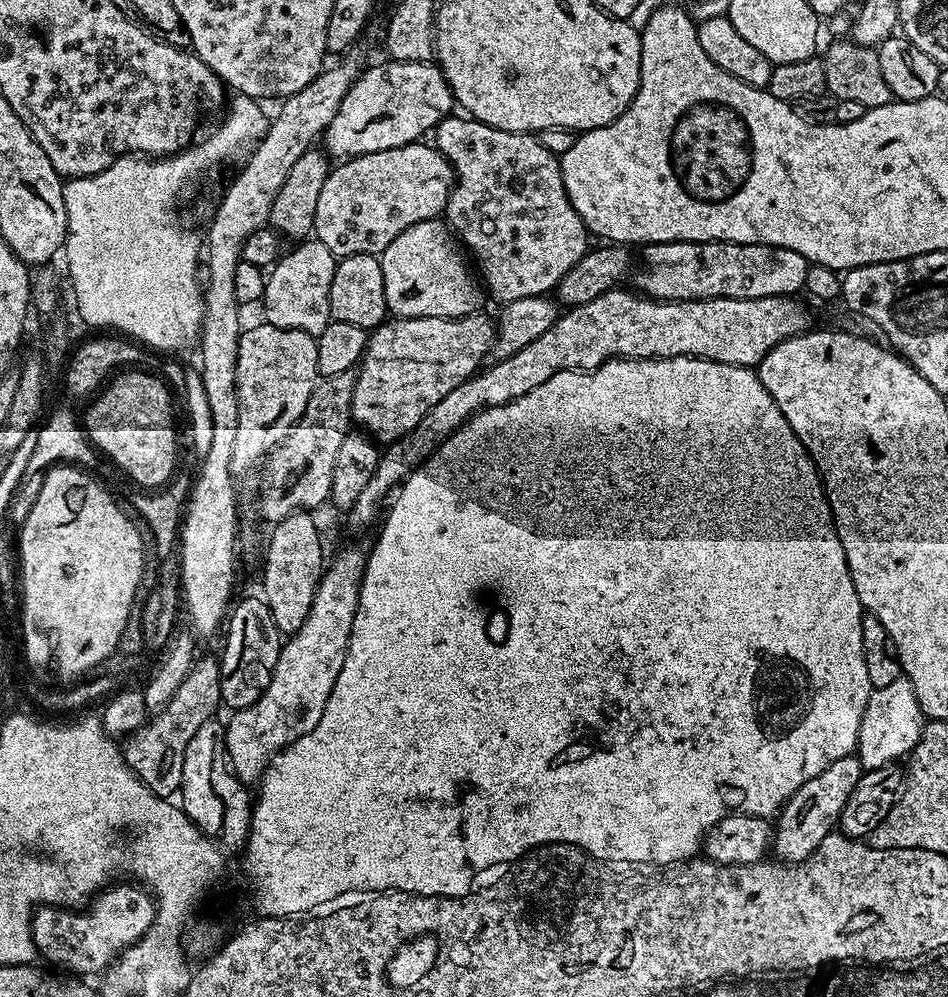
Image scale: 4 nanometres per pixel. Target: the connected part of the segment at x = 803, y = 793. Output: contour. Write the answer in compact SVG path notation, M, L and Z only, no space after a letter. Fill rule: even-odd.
M853 754L838 758L822 774L810 778L799 790L790 797L788 803L780 809L778 819L774 824L774 835L771 847L784 862L804 860L840 823L842 806L846 806L846 798L858 786L862 775L862 765L859 755Z

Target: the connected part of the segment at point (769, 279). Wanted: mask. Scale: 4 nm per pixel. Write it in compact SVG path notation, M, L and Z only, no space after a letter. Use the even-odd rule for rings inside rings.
M675 240L649 244L643 252L644 269L636 276L635 287L649 300L713 300L719 296L745 300L796 296L804 288L810 267L802 254L769 244Z

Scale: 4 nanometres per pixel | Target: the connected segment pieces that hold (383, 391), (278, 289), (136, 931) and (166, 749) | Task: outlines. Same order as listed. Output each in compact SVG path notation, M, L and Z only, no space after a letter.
M484 315L459 316L456 320L433 316L392 318L380 327L371 329L364 356L355 369L351 419L356 424L360 423L359 427L377 441L391 442L415 432L425 414L438 406L438 402L442 402L450 390L477 375L478 369L485 363L484 355L487 357L491 353L492 345L496 343L496 324L493 317L491 320Z
M315 238L297 243L293 248L296 248L293 252L281 255L267 273L262 301L262 308L265 308L263 319L279 328L302 330L317 337L332 320L330 282L334 282L338 257Z
M113 883L97 892L83 910L65 910L60 906L39 907L32 918L32 937L39 959L57 964L52 966L65 973L92 978L88 976L95 972L96 975L103 974L130 945L141 940L156 921L155 899L147 887L139 883L120 883Z
M201 655L169 698L168 704L123 741L122 755L125 764L154 795L168 798L179 793L186 746L190 746L190 738L198 734L198 729L217 715L216 707L219 709L221 704L219 659L215 655Z

